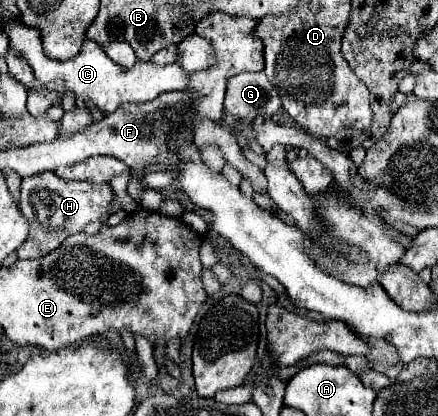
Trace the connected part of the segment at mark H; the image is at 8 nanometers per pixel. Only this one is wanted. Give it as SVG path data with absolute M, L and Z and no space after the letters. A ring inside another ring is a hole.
M41 173L21 183L19 209L29 221L29 235L25 243L17 249L19 259L37 259L53 249L57 249L69 235L83 231L91 221L101 221L113 203L113 189L109 183L89 183L89 181L63 181L55 173Z

